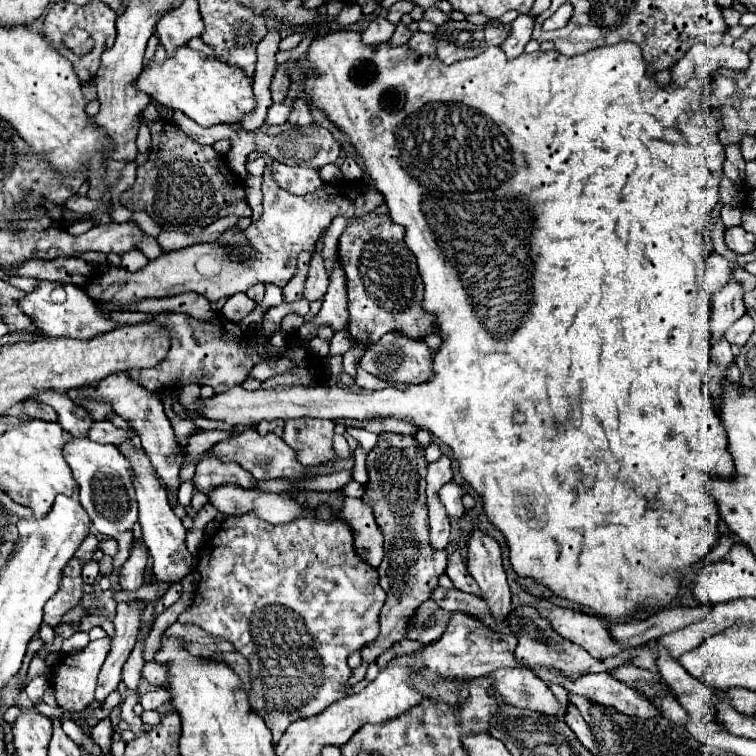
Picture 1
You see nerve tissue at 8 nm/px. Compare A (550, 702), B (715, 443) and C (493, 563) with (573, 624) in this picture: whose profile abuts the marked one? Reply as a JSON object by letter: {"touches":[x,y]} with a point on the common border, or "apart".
{"A":"apart","B":{"touches":[601,618]},"C":{"touches":[510,601]}}

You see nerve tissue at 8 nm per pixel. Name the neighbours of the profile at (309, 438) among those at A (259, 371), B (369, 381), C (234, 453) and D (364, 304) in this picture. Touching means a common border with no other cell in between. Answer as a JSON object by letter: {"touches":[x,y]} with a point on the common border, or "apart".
{"A":"apart","B":"apart","C":{"touches":[295,454]},"D":"apart"}

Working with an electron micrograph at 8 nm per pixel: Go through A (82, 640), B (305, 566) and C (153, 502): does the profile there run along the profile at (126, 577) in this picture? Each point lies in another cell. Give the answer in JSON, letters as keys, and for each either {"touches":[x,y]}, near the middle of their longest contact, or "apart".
{"A":"apart","B":"apart","C":{"touches":[147,550]}}

